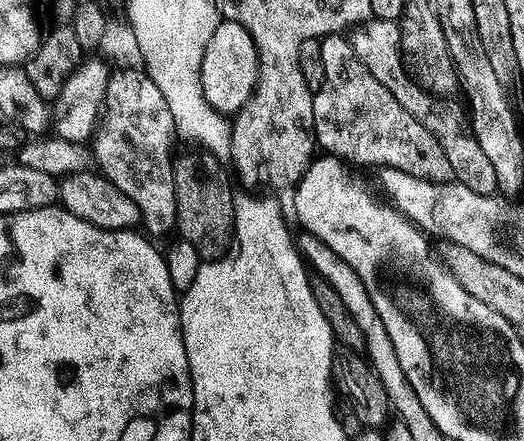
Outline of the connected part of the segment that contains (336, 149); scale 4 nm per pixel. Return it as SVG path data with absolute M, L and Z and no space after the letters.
M337 33L325 35L320 44L322 65L326 65L326 81L322 81L322 89L312 96L312 133L317 148L353 164L369 163L373 169L402 169L402 173L410 173L410 177L418 177L422 181L453 182L450 161L434 133L394 101L394 93L390 93L390 89L386 89L386 85L377 81L374 73L358 61L351 42Z

